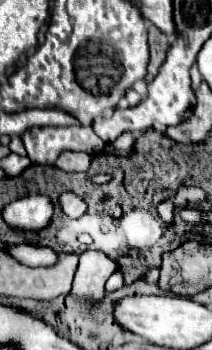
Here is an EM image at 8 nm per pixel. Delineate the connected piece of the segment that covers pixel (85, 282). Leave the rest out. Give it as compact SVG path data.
M83 251L71 295L101 299L105 293L105 281L115 273L117 263L101 251Z

